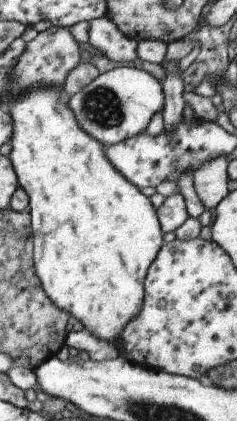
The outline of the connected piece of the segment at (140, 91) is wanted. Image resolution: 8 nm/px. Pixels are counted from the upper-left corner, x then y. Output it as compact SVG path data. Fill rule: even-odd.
M118 67L106 70L83 87L70 95L66 105L70 107L78 127L100 141L102 147L114 146L124 139L136 137L144 131L152 116L162 111L162 90L150 74L132 67Z

